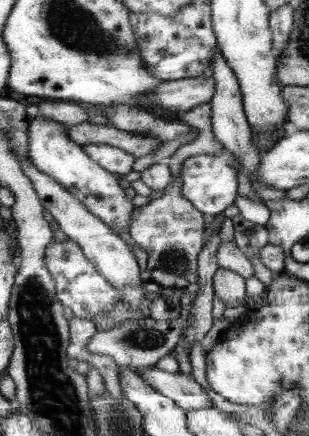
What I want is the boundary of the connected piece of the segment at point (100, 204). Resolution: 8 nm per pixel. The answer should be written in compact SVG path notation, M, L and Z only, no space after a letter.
M39 115L29 121L27 131L28 156L37 169L66 186L91 213L102 218L116 234L117 228L128 227L135 205L127 198L125 189L120 186L117 174L95 162L82 145L71 139L61 122Z

